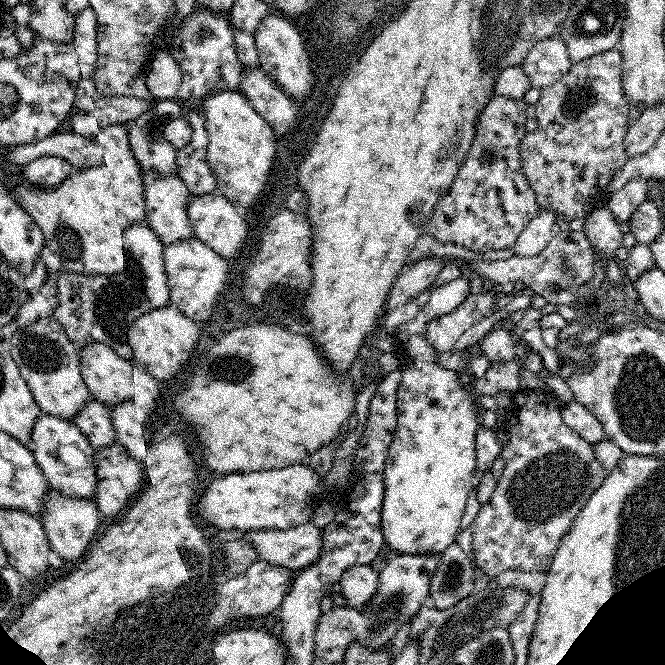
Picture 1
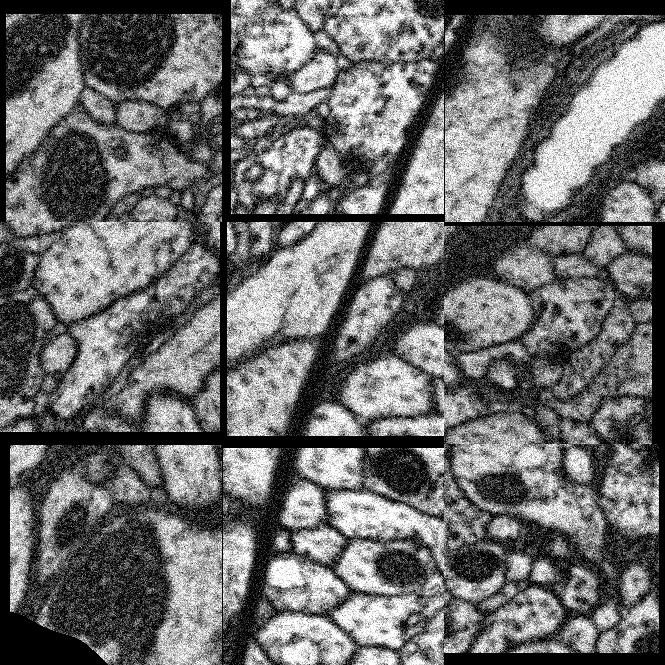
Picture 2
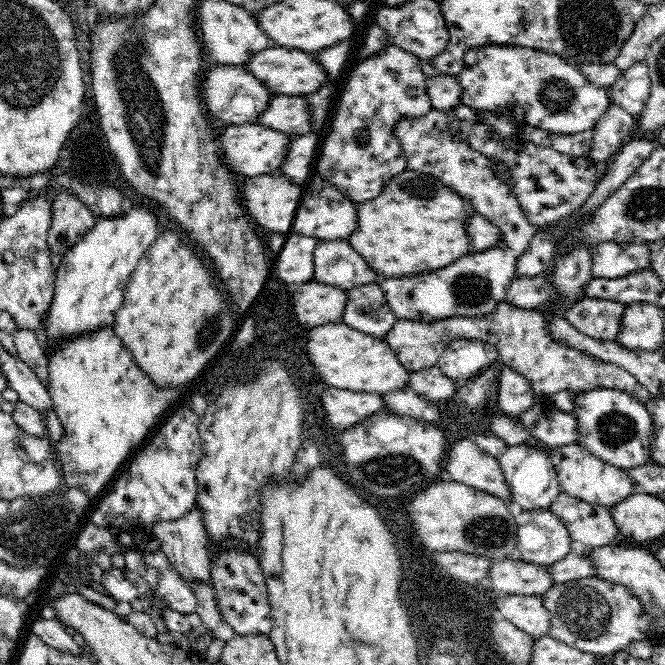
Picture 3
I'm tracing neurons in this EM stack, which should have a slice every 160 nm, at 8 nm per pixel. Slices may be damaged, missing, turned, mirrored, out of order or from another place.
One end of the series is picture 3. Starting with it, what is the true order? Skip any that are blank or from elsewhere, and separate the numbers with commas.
3, 1, 2

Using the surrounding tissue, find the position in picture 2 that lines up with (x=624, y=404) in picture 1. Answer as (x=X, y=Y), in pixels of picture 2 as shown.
(x=126, y=59)

